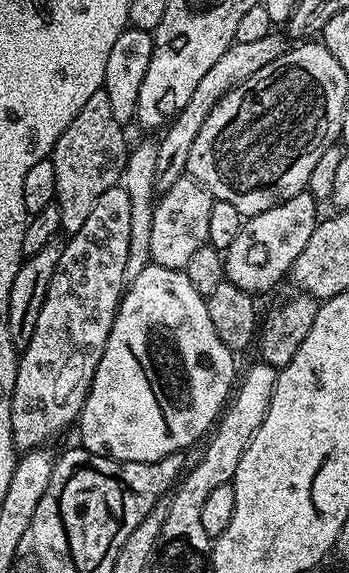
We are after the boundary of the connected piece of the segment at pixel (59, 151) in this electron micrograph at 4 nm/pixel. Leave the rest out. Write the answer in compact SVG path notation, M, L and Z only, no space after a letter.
M100 88L91 92L89 100L85 100L81 112L77 112L73 116L73 120L68 122L65 132L61 132L49 157L53 164L53 172L57 172L55 199L61 212L61 230L64 235L70 236L81 232L85 220L93 213L97 199L104 192L109 192L109 188L120 185L129 155L129 143L127 144L123 130L124 127L113 116L113 108L109 106L109 96Z

